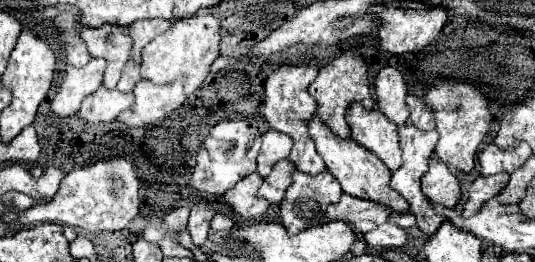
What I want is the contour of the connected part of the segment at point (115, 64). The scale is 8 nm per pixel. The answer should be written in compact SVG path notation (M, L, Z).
M104 24L100 28L84 28L80 36L88 44L92 56L102 56L108 62L102 84L116 88L120 74L132 54L132 38L128 32L118 24Z

